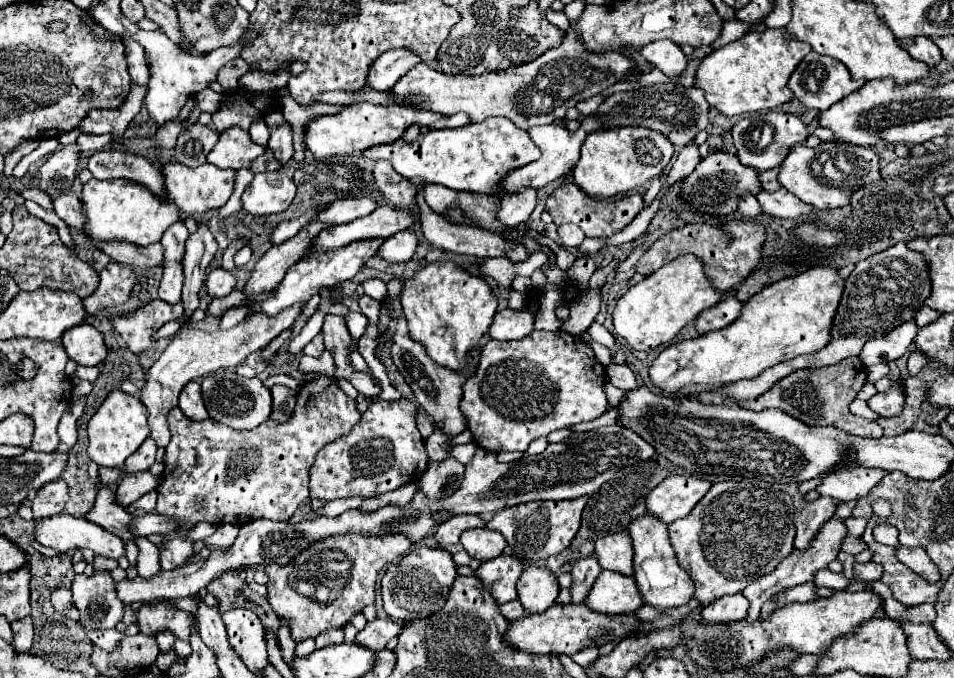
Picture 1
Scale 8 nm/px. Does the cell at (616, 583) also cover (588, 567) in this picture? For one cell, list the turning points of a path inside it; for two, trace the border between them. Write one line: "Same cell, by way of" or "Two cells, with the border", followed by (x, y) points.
Two cells, with the border (585, 603), (585, 600), (587, 600), (589, 592), (595, 585), (595, 582), (597, 581), (597, 578), (599, 577), (599, 574), (601, 574), (602, 570)

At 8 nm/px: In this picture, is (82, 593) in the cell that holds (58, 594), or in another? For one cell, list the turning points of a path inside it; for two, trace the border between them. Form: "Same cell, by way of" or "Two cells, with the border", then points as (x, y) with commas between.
Two cells, with the border (69, 587), (72, 592), (72, 601), (74, 601), (76, 609), (79, 611), (80, 614), (79, 621)

